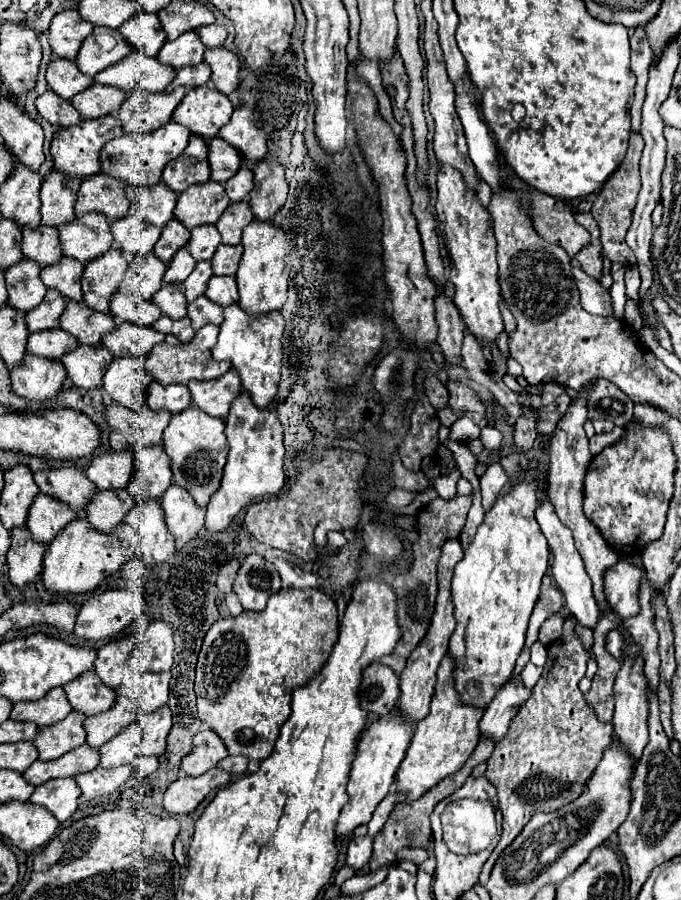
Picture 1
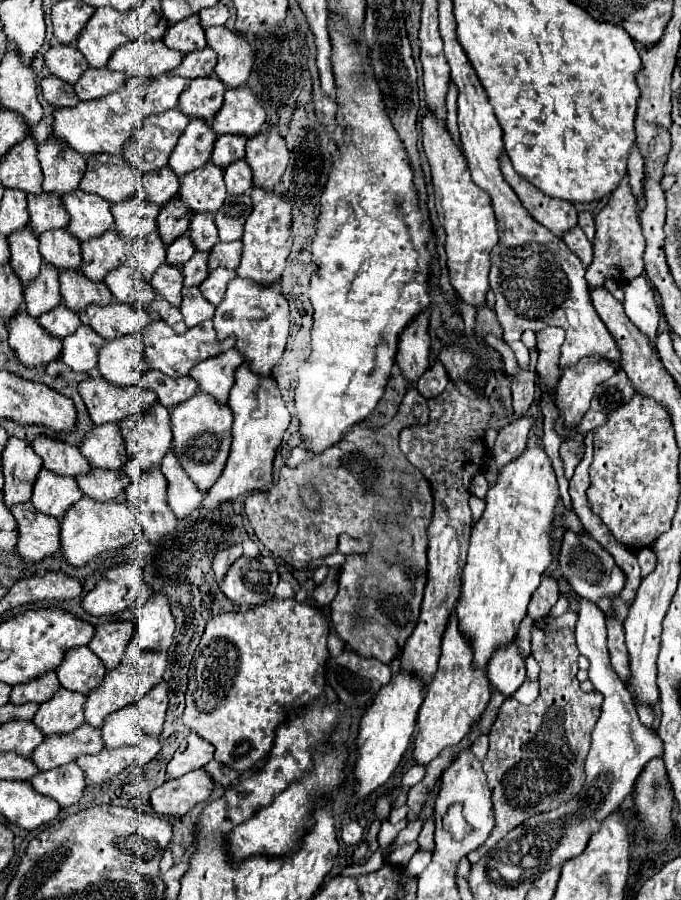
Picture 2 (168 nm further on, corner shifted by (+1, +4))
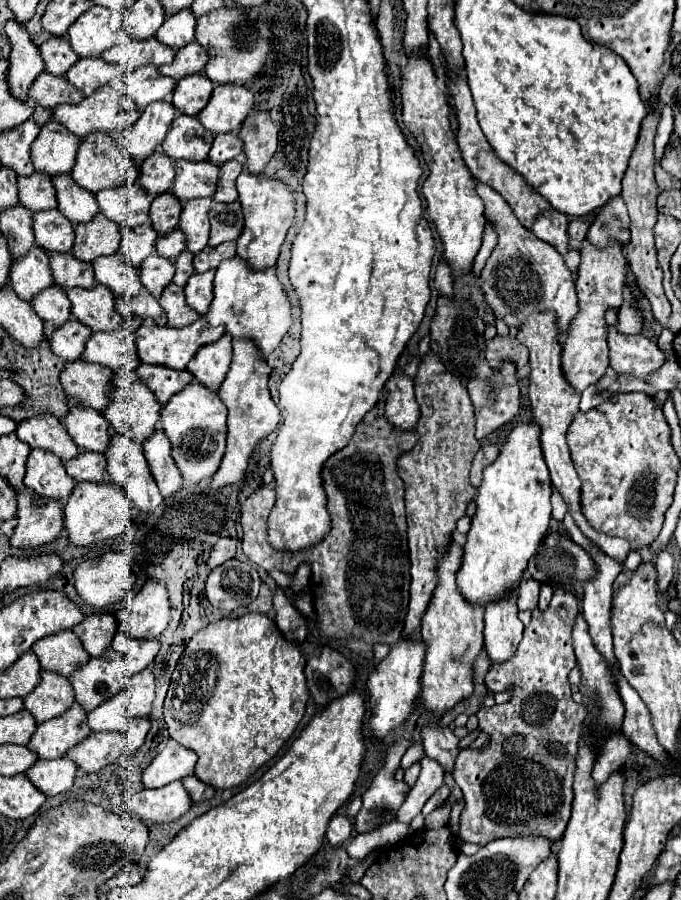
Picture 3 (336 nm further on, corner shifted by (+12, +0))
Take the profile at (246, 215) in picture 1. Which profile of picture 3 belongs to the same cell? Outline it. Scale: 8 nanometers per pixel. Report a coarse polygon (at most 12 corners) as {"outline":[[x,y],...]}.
{"outline":[[239,200],[211,206],[211,246],[239,238]]}

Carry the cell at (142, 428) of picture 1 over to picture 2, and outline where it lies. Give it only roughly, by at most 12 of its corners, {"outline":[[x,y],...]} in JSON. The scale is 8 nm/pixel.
{"outline":[[102,378],[80,384],[96,426],[150,410],[146,388],[114,388]]}

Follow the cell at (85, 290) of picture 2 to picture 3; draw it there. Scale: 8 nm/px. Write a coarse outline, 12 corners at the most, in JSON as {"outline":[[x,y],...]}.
{"outline":[[51,252],[55,284],[93,288],[93,264]]}

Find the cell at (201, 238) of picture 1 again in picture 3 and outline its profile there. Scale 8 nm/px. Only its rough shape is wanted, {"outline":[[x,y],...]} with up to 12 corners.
{"outline":[[211,198],[189,200],[179,228],[187,250],[199,254],[209,240]]}

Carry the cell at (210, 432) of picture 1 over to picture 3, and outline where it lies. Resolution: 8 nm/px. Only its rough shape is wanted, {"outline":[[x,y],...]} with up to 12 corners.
{"outline":[[187,384],[161,408],[185,482],[211,478],[225,454],[227,408]]}

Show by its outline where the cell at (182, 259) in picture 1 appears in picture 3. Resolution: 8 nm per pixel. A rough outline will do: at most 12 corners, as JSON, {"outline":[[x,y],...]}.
{"outline":[[179,232],[157,240],[159,256],[175,260],[185,250],[185,236]]}

